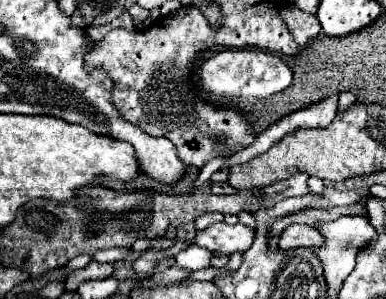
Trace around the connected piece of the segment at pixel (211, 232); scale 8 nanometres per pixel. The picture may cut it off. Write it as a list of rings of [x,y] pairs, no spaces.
[[[217,222],[203,232],[197,232],[195,244],[201,248],[207,248],[213,254],[231,256],[235,252],[247,252],[253,244],[253,238],[255,238],[255,232],[245,224],[231,226],[227,222]]]

